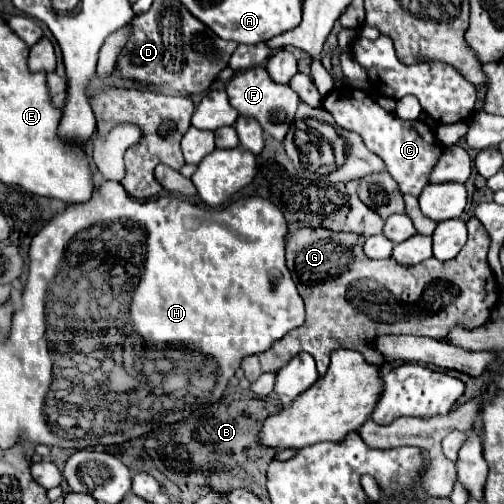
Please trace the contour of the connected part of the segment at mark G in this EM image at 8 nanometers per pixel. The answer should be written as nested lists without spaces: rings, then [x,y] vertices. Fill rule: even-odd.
[[[472,216],[466,222],[466,226],[468,226],[468,242],[458,252],[456,258],[452,258],[448,262],[428,258],[426,262],[420,262],[418,266],[408,266],[408,268],[400,266],[394,258],[386,258],[386,260],[366,258],[362,252],[364,236],[356,236],[356,234],[348,234],[348,232],[332,232],[332,230],[324,230],[324,228],[316,228],[316,230],[302,228],[296,234],[288,236],[286,262],[288,262],[292,278],[298,286],[298,292],[306,304],[306,322],[304,322],[304,326],[290,330],[282,340],[274,342],[274,346],[268,352],[246,356],[242,360],[242,370],[246,372],[246,378],[250,382],[256,382],[260,374],[270,372],[270,370],[280,370],[284,364],[288,364],[290,358],[294,358],[300,352],[312,354],[316,360],[316,366],[318,366],[318,374],[324,374],[328,370],[330,352],[336,348],[358,350],[370,364],[382,366],[386,362],[386,358],[382,356],[382,352],[378,352],[372,346],[372,342],[378,336],[386,336],[386,334],[414,334],[416,336],[418,334],[418,336],[430,336],[430,338],[446,342],[446,334],[450,334],[450,330],[454,330],[456,326],[478,328],[478,326],[486,324],[492,308],[498,302],[498,296],[500,296],[498,282],[496,282],[496,278],[488,266],[488,260],[486,260],[486,254],[490,248],[490,236],[476,216]],[[422,300],[428,302],[428,312],[418,308],[418,304]]]

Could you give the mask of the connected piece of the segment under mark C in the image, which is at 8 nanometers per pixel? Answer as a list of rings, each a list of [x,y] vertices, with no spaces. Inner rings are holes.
[[[340,86],[334,88],[322,102],[322,106],[334,116],[334,122],[346,130],[358,132],[366,144],[366,148],[374,154],[378,154],[390,172],[390,176],[398,182],[402,194],[420,196],[424,186],[428,184],[428,174],[432,166],[436,164],[438,156],[442,154],[444,146],[436,140],[436,134],[426,122],[414,120],[404,122],[398,120],[398,116],[382,110],[372,96],[368,96],[364,90],[352,88],[352,86]]]

